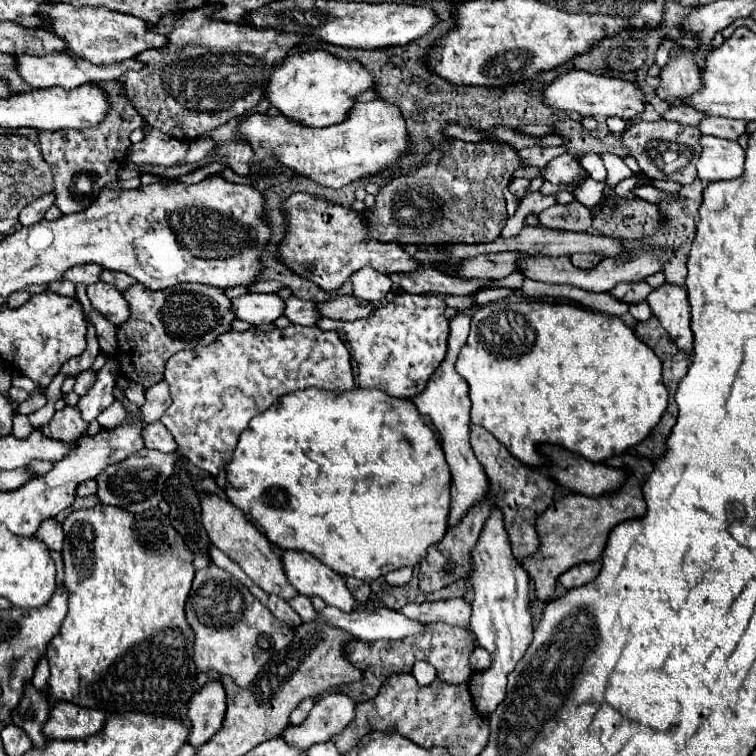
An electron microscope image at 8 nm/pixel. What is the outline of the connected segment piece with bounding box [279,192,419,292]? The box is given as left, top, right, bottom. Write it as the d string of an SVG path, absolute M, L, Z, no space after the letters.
M297 192L283 202L283 210L285 210L285 238L279 244L281 262L297 276L311 280L313 284L327 292L341 288L353 272L361 270L367 264L383 274L413 272L415 268L419 268L419 264L405 252L403 246L377 240L367 242L363 214L351 208L343 208L327 200L317 200L311 194Z

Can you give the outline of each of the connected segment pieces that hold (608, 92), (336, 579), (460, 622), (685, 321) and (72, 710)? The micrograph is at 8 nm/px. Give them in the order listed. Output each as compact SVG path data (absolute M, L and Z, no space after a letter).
M571 70L557 76L549 86L543 90L543 102L553 110L563 112L577 112L581 116L619 116L629 120L643 112L643 92L625 80L609 78L609 76L595 76L583 70Z
M283 550L281 562L289 584L299 594L309 598L319 596L327 602L327 606L335 606L345 612L359 608L359 604L355 604L355 598L349 594L343 578L319 562L315 556L299 550Z
M463 598L423 602L423 604L407 604L407 606L401 608L401 614L411 618L411 620L417 620L421 624L445 622L445 624L451 624L451 626L469 628L471 604Z
M663 284L647 296L647 304L671 336L671 340L677 344L677 348L681 352L693 352L693 332L689 328L691 314L685 288L675 284Z
M55 702L49 714L49 720L43 726L47 738L87 738L95 734L105 724L105 712L93 708L81 708L71 702Z

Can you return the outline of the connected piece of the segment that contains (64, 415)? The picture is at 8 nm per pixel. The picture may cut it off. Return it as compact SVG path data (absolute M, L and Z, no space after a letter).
M65 406L63 410L57 410L53 420L41 430L45 436L53 436L55 440L77 440L85 428L87 422L79 420L79 412L75 412L75 406Z

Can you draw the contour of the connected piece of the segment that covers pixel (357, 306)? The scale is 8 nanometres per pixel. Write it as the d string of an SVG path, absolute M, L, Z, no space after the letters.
M337 296L333 300L327 302L319 302L315 304L315 310L325 316L325 318L333 318L333 320L341 320L341 322L351 322L357 318L367 316L375 306L367 304L363 300L357 300L355 296Z

